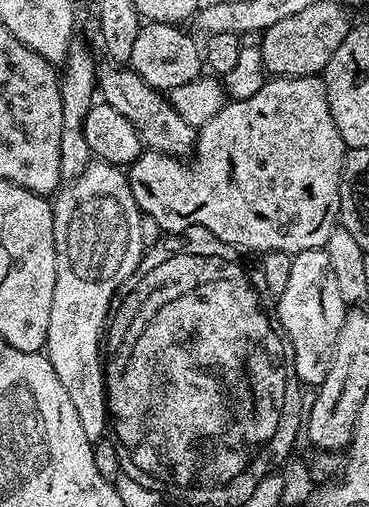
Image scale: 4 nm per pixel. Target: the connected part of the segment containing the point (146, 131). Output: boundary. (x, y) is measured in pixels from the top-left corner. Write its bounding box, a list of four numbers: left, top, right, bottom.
[97,63,195,158]

